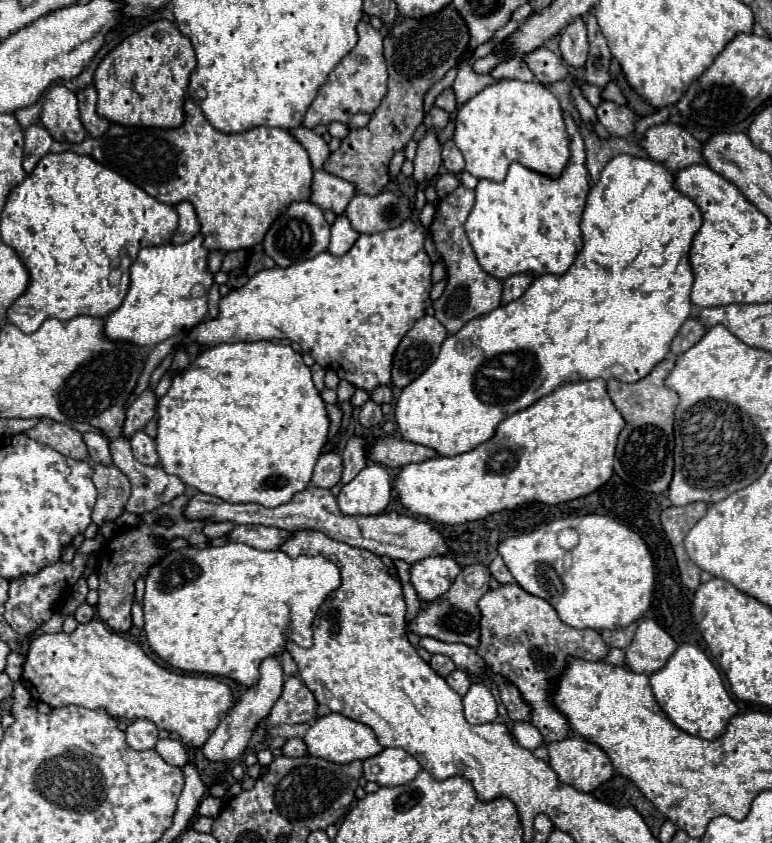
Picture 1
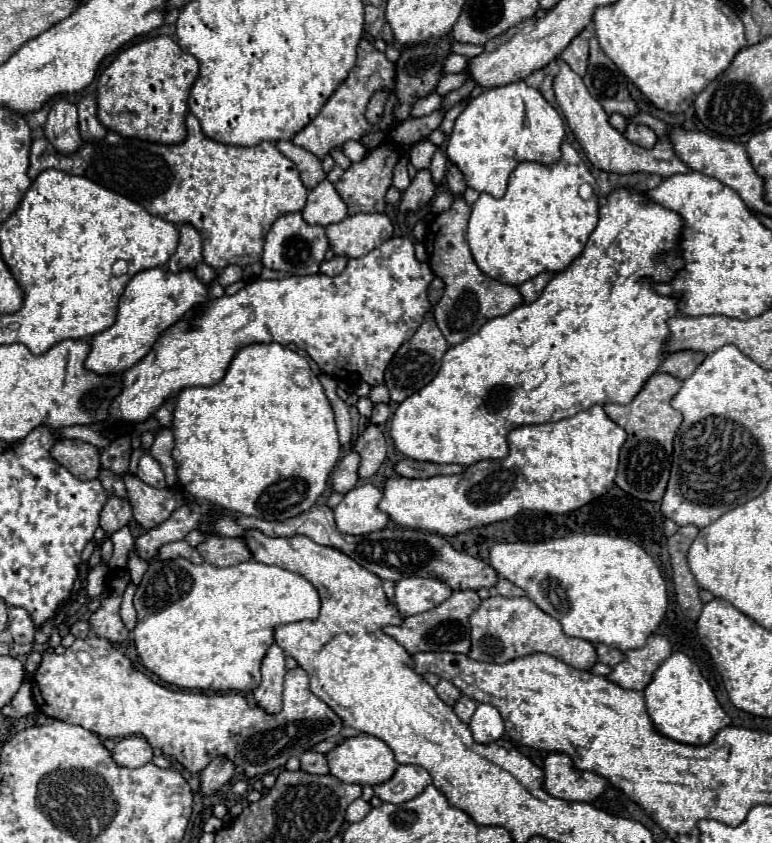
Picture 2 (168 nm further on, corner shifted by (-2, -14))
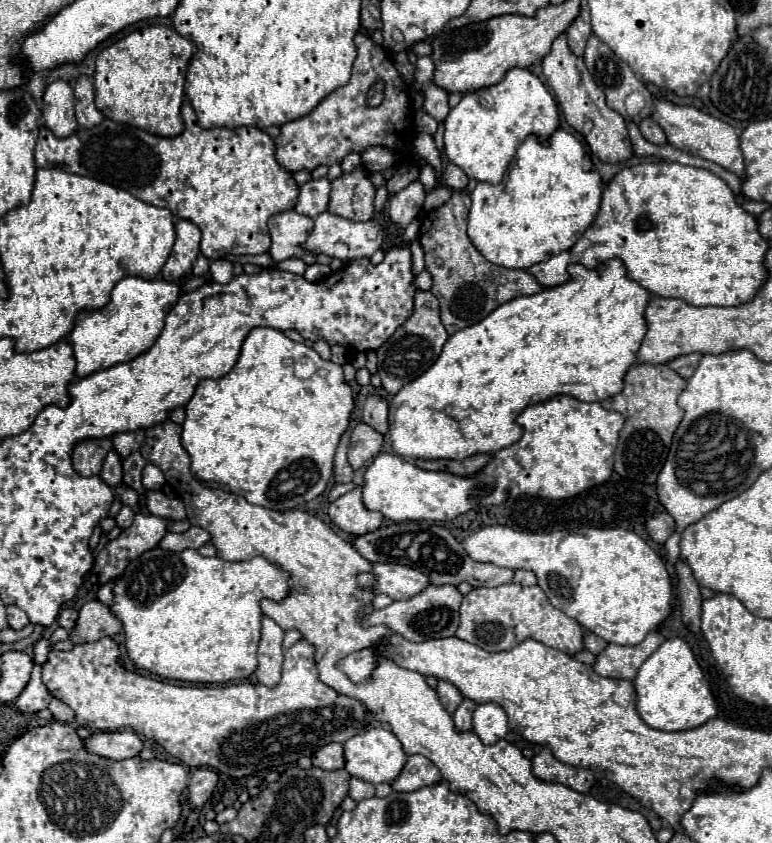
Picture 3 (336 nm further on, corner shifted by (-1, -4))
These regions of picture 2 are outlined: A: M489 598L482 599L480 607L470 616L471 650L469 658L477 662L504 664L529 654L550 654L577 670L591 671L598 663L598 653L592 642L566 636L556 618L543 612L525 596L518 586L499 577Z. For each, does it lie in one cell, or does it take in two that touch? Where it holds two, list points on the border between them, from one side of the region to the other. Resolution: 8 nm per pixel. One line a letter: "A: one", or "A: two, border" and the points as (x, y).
A: two, border (494, 593), (497, 592), (504, 596), (524, 595)

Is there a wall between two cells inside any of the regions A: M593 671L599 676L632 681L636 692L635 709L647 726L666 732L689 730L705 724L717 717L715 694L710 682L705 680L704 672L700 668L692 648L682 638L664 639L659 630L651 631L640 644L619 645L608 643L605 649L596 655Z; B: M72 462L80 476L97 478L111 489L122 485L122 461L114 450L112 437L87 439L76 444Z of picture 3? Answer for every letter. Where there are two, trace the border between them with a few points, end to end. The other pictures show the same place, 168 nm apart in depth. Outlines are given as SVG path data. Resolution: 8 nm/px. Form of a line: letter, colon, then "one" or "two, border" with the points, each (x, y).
A: two, border (664, 639), (638, 667), (632, 681)
B: two, border (113, 449), (105, 456), (101, 469), (96, 475), (97, 477)

